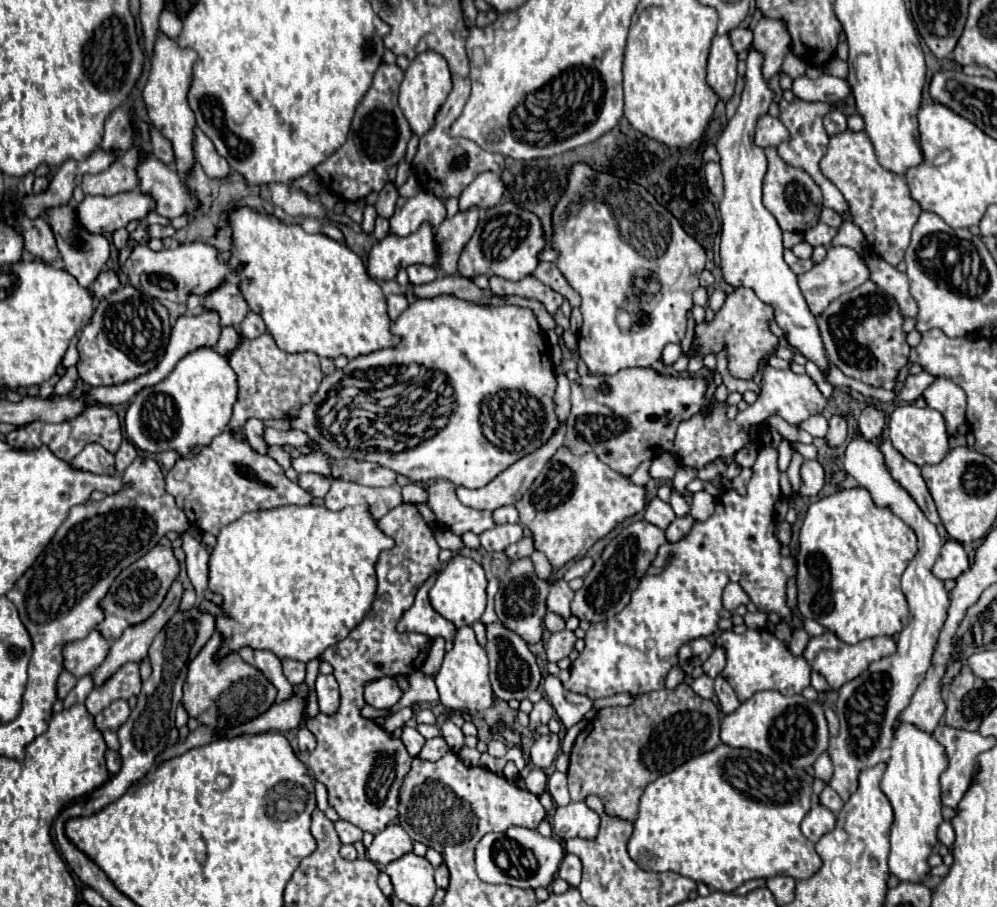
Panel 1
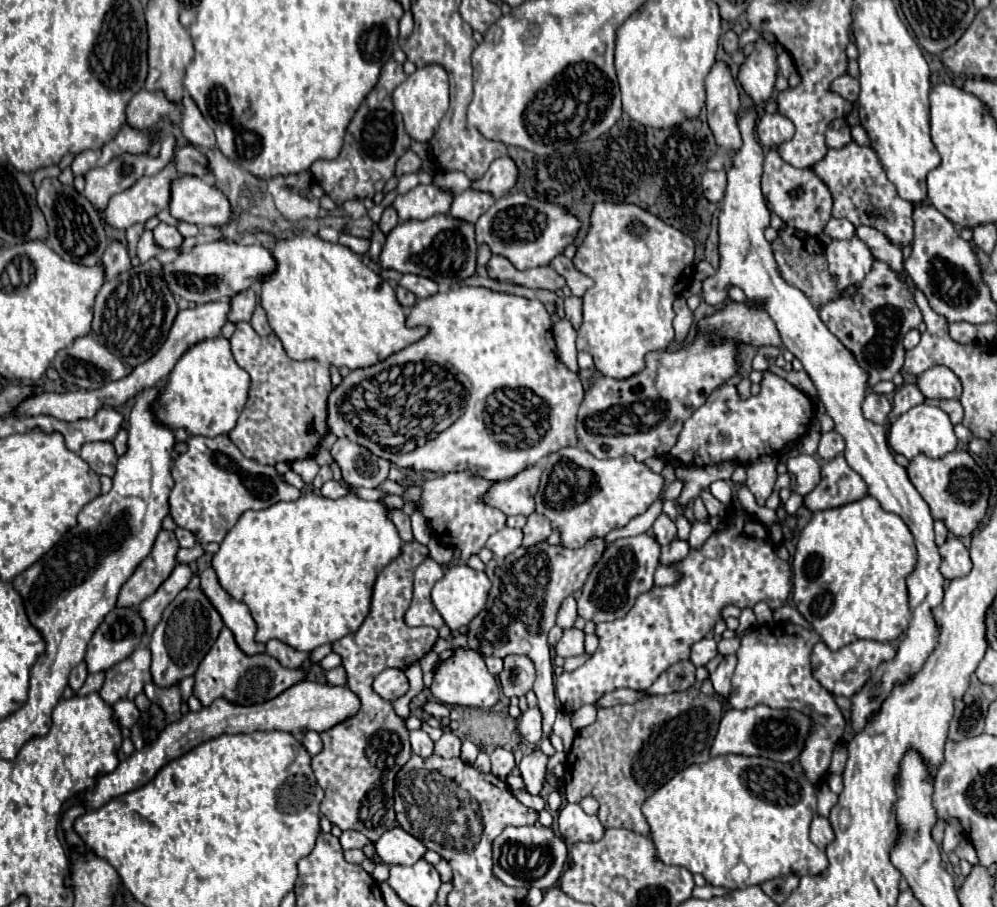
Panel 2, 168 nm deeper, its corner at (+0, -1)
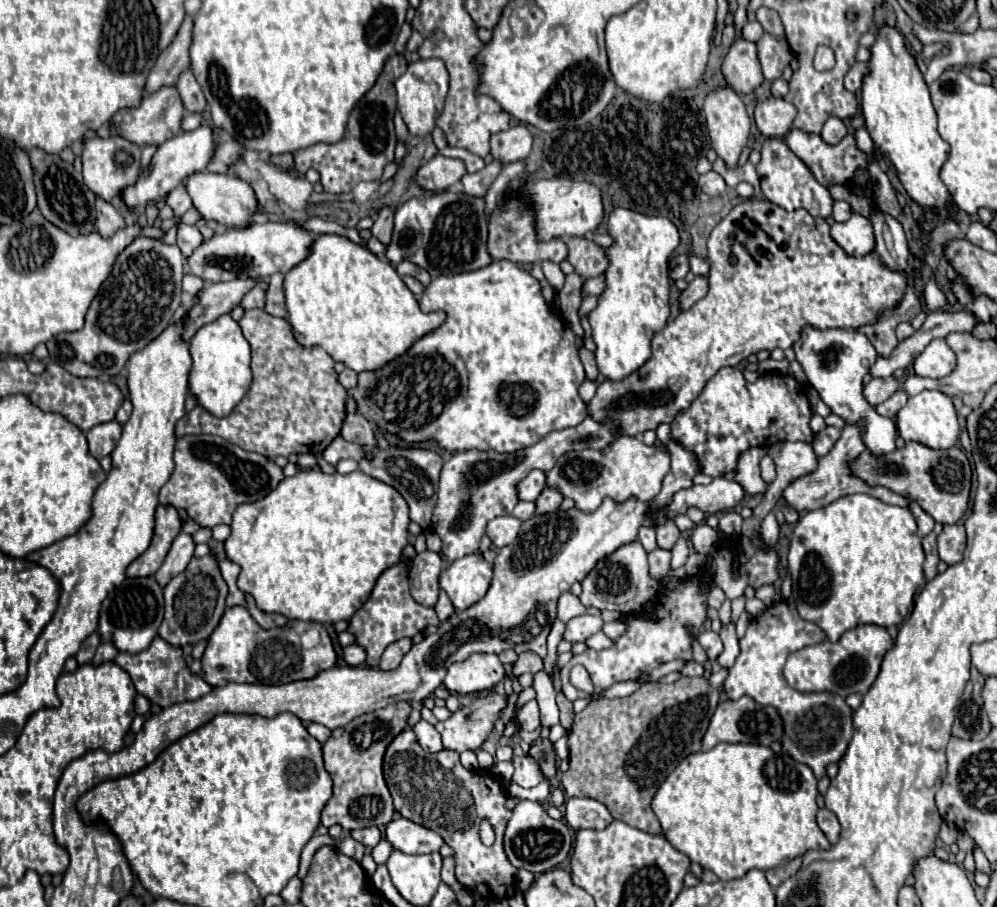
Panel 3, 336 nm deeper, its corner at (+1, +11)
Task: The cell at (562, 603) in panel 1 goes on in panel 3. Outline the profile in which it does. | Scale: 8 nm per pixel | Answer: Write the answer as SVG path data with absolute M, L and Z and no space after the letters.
M565 592L561 598L559 598L559 620L563 620L563 622L569 622L571 618L575 618L575 616L581 616L581 614L585 614L587 612L587 608L579 602L579 598L577 596L573 596L571 592Z

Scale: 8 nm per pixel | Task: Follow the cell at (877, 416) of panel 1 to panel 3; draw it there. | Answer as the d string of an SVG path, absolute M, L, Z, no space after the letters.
M889 376L889 378L873 378L865 390L863 390L863 396L869 404L877 406L881 402L885 402L891 394L895 394L899 390L899 380L895 376Z

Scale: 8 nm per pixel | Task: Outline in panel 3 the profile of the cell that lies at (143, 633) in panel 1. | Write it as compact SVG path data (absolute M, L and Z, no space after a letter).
M181 530L179 536L173 540L171 550L167 552L165 562L155 572L155 578L157 578L159 586L165 586L173 576L181 574L187 568L189 560L193 558L193 550L195 550L195 542L193 542L191 534L187 534L187 532Z

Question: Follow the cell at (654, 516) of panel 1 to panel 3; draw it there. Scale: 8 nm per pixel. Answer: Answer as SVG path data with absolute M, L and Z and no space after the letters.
M669 520L665 526L659 526L655 532L657 532L657 546L663 548L663 550L671 550L671 548L675 546L677 538L681 536L679 528L677 528L675 522L671 522L671 520Z

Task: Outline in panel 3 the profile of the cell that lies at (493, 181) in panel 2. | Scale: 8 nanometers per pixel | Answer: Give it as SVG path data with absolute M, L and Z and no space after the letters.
M515 124L509 130L495 132L491 136L491 154L495 160L503 164L517 162L529 156L533 144L533 136L527 124Z

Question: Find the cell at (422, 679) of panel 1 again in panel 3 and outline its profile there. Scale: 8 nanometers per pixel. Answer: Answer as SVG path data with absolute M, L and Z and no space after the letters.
M469 554L455 560L439 576L439 586L449 594L457 610L473 606L489 590L493 566L479 554Z

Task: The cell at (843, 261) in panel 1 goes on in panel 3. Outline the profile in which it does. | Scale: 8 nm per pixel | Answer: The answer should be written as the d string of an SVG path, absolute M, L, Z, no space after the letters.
M853 214L847 222L835 222L831 226L831 238L853 256L865 256L875 248L873 224L865 216Z

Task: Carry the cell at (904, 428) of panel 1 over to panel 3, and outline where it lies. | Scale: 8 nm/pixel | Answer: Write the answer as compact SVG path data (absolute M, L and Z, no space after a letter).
M923 390L921 394L911 396L907 400L907 404L897 414L897 430L903 436L903 440L919 442L923 446L941 448L941 450L953 448L959 440L959 434L961 434L959 418L957 418L957 412L955 412L951 398L945 396L943 392L937 392L937 390Z

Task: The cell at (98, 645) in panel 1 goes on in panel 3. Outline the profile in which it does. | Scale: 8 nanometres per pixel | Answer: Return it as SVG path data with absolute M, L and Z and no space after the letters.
M153 576L125 578L105 600L99 616L99 634L103 642L113 642L117 650L137 654L145 650L157 636L163 620L163 588Z

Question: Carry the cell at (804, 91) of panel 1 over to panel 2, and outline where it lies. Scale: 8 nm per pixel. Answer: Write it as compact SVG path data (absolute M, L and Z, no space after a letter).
M844 74L844 76L838 76L836 80L832 80L832 84L830 84L830 90L832 92L836 92L836 94L840 94L844 100L848 100L848 102L854 102L854 100L858 100L858 80L856 78L852 78L852 76L848 76L848 74Z

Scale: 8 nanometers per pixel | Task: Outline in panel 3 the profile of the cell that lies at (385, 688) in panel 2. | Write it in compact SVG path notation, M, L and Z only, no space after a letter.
M401 638L401 640L395 640L393 644L389 644L389 648L385 648L385 652L381 656L379 668L381 670L393 670L393 668L397 668L399 662L403 660L403 656L409 652L411 646L413 646L411 638Z

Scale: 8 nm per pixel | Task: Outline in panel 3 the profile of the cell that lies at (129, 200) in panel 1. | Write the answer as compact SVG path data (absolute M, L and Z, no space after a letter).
M199 126L193 132L179 132L175 138L163 142L157 148L151 166L141 172L137 184L123 190L125 204L127 206L147 206L149 202L157 202L157 200L165 198L187 176L191 176L195 172L205 172L207 164L213 158L213 152L215 152L215 138L213 138L211 126Z

